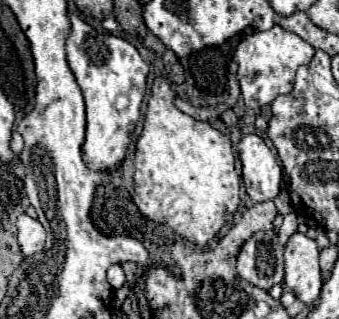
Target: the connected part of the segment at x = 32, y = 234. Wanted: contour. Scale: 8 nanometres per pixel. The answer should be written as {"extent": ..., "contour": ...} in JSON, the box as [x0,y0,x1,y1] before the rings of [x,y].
{"extent":[16,214,46,258],"contour":[[[22,214],[16,222],[18,226],[18,244],[24,252],[26,258],[38,254],[44,250],[44,242],[46,242],[46,232],[42,228],[42,224],[26,214]]]}

